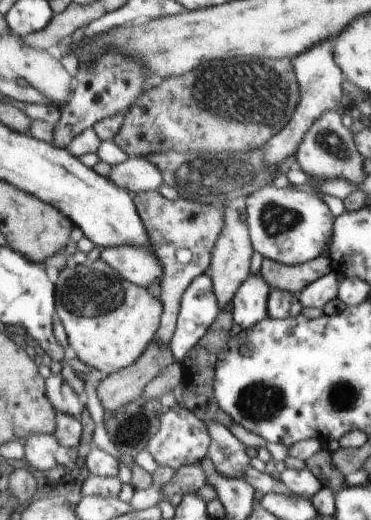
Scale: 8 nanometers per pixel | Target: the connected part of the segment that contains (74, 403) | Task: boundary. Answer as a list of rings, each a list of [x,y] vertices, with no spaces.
[[[62,374],[50,375],[47,378],[47,394],[58,412],[80,419],[84,405],[78,397],[78,392],[62,377]]]

